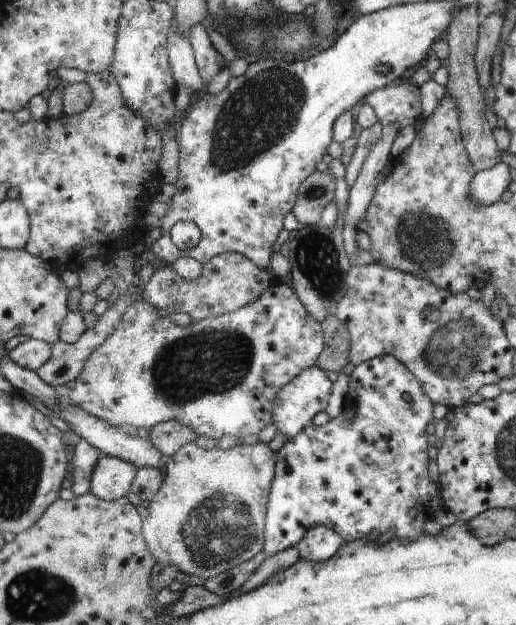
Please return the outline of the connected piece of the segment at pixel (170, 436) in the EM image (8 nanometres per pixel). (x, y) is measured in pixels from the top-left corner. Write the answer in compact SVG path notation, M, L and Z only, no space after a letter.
M163 421L149 430L148 440L161 455L173 456L182 446L198 437L189 427L175 421Z

